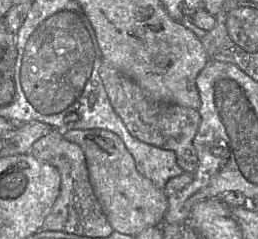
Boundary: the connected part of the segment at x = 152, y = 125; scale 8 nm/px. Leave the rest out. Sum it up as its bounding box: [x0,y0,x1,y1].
[99,61,200,173]

